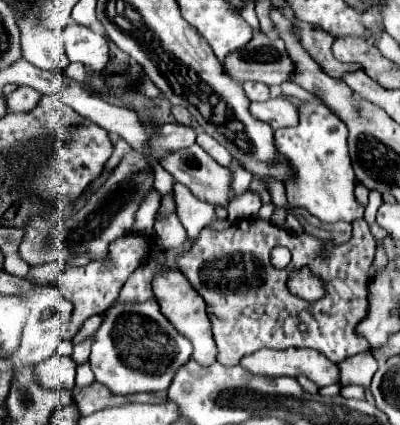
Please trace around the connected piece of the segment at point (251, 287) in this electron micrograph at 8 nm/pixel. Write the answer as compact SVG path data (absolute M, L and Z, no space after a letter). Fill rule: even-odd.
M243 219L227 231L201 231L197 243L183 253L177 263L181 273L207 303L207 315L219 349L219 363L237 365L247 353L255 353L263 347L313 347L333 363L367 351L363 339L355 335L355 327L367 311L367 281L375 255L375 237L365 219L361 219L353 223L353 237L349 243L329 249L325 259L319 257L319 249L323 249L319 239L307 233L289 233L285 227L261 219ZM275 245L285 245L293 255L291 263L281 271L269 261L269 253ZM303 265L323 277L325 297L319 301L305 301L287 287L289 273ZM299 323L307 323L305 333L297 331Z

